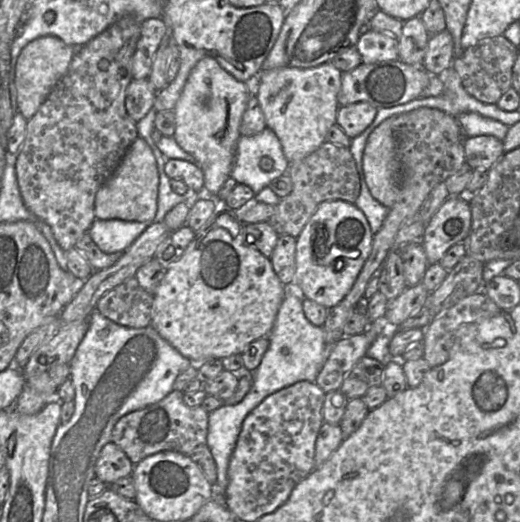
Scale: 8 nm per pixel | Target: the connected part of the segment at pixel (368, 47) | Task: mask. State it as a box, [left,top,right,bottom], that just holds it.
[355,28,399,64]

